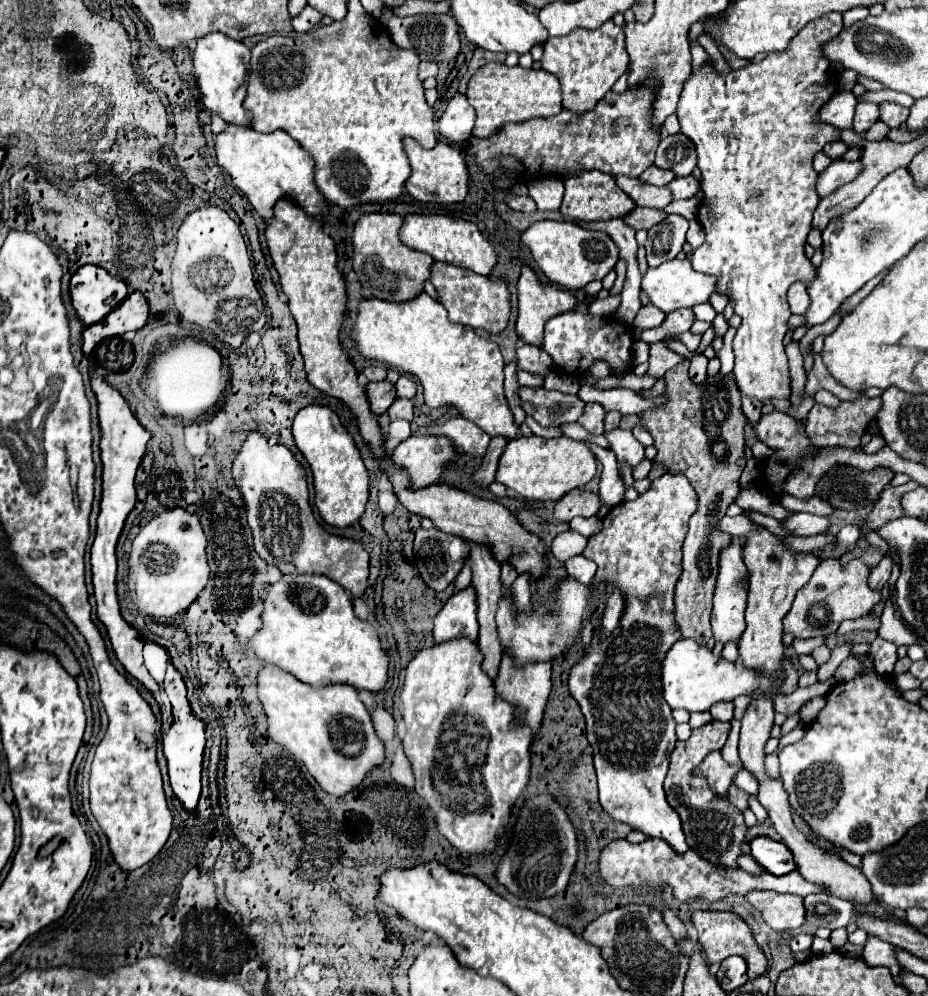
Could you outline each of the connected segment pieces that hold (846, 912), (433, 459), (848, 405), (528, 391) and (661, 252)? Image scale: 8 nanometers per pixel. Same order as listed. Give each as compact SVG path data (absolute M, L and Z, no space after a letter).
M808 894L804 898L804 908L806 922L814 928L842 928L848 926L854 916L854 906L850 902L828 894Z
M412 434L394 448L390 460L408 472L410 488L426 488L434 484L442 468L454 460L454 444L446 436Z
M860 398L856 402L842 402L838 408L828 408L822 404L816 404L808 416L806 416L806 434L810 438L810 444L814 448L822 446L846 446L856 448L860 446L860 438L866 432L868 424L874 420L874 416L880 412L882 400L880 398Z
M526 388L518 390L520 404L528 416L532 416L540 426L574 422L584 410L584 402L578 396L546 390L546 388Z
M668 214L664 222L652 226L646 240L648 266L658 266L666 260L676 258L682 250L682 244L686 242L686 230L688 220L678 214Z

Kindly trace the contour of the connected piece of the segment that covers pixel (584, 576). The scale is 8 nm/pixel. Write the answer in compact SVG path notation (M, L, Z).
M582 554L566 560L566 570L570 576L574 576L582 584L590 584L596 574L596 564L592 560L586 560Z

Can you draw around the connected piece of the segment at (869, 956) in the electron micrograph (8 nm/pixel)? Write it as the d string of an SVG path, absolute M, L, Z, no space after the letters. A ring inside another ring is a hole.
M868 936L868 942L866 942L864 952L862 952L862 958L870 966L886 966L886 968L890 968L890 972L892 972L894 978L896 978L896 974L900 970L900 964L898 964L898 960L894 956L894 946L884 944L876 936Z

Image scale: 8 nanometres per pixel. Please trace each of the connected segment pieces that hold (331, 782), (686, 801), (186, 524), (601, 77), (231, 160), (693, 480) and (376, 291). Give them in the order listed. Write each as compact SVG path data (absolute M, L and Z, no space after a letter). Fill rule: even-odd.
M266 664L258 672L258 698L268 718L268 736L302 762L322 790L342 796L358 788L364 776L384 762L384 744L376 736L356 688L348 684L318 688Z
M712 720L706 726L692 730L692 736L688 740L676 742L676 748L670 754L670 770L664 780L664 790L668 796L668 804L682 818L682 828L684 828L688 846L694 848L696 854L700 854L700 858L712 864L738 868L738 858L744 854L742 844L744 844L746 830L748 830L744 824L744 816L730 802L716 798L704 778L698 778L692 774L692 770L704 760L706 754L714 750L722 750L722 746L728 740L730 728L732 728L730 722Z
M182 508L166 510L140 528L130 552L128 594L134 606L152 618L170 618L184 612L206 586L210 568L206 564L206 536L196 514Z
M612 20L596 30L572 30L572 34L548 38L544 44L542 68L554 74L562 86L562 106L582 114L596 106L600 98L614 86L628 68L628 52L624 50L624 30Z
M230 126L220 134L214 134L214 148L218 164L230 174L234 186L248 198L252 208L268 220L272 216L272 208L280 196L294 196L308 214L326 216L326 202L312 178L314 160L302 146L284 130L274 130L272 134L262 134L248 126Z
M682 360L664 374L666 398L660 406L648 408L640 414L622 416L620 428L642 426L654 438L658 450L654 462L664 464L670 474L684 474L698 494L698 508L688 522L688 534L684 540L684 572L676 584L676 624L682 638L692 638L702 646L712 638L710 612L712 594L718 578L720 550L732 542L730 534L724 534L718 524L724 518L726 508L740 494L740 476L746 468L744 456L744 428L748 418L742 412L742 396L734 376L714 374L706 382L696 384L688 376L688 360Z
M362 214L352 232L352 268L358 274L358 280L364 280L362 286L366 286L372 296L390 302L414 298L422 290L422 282L430 278L430 266L434 262L432 256L412 250L398 240L400 224L402 216L398 214Z

